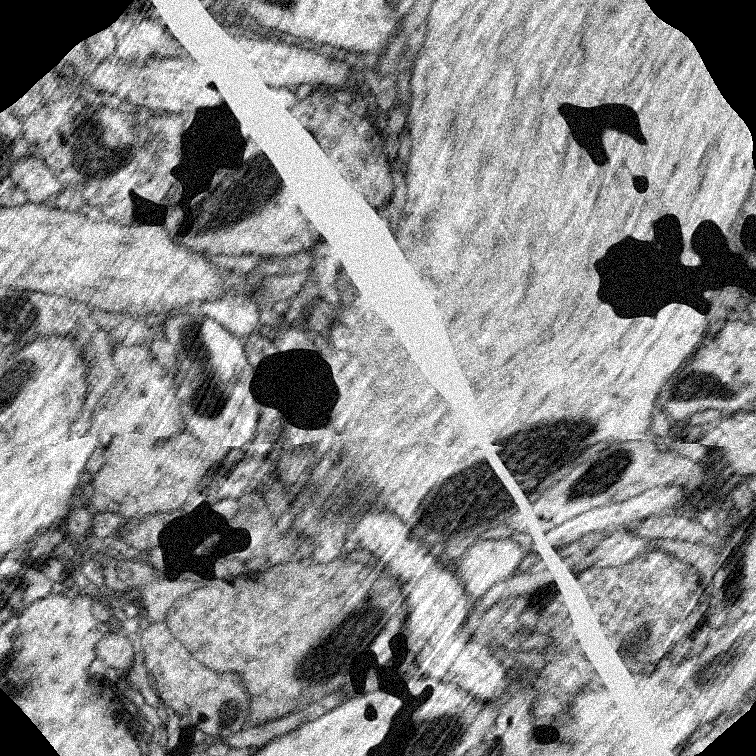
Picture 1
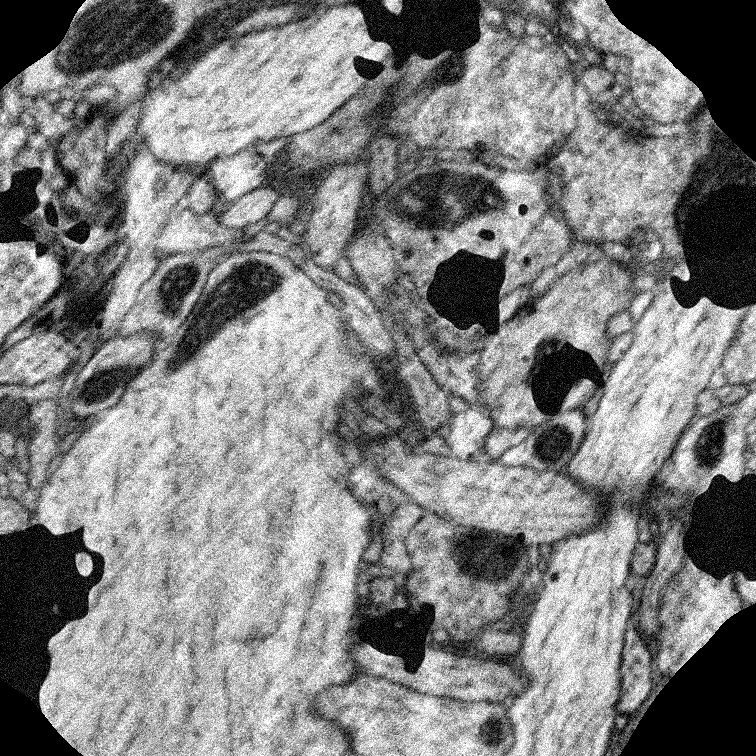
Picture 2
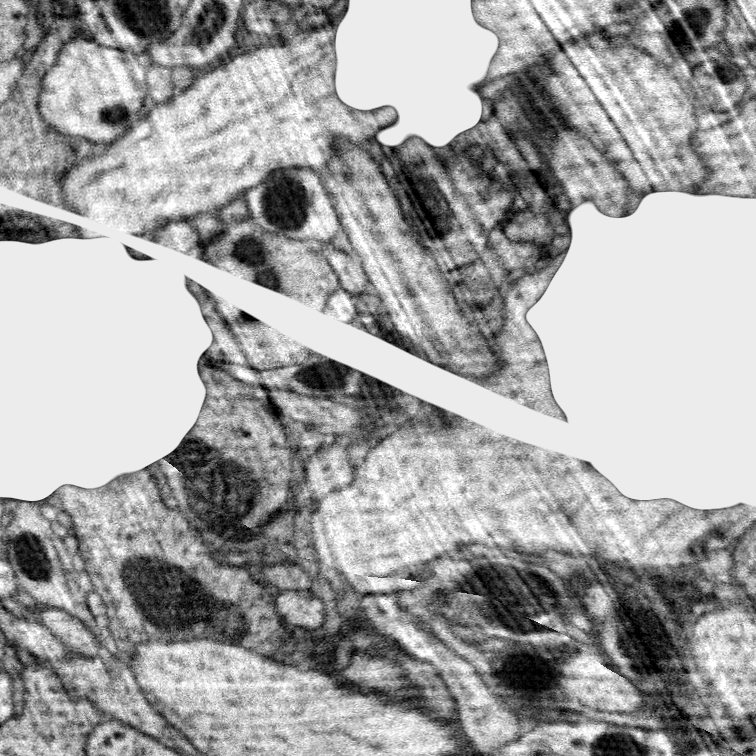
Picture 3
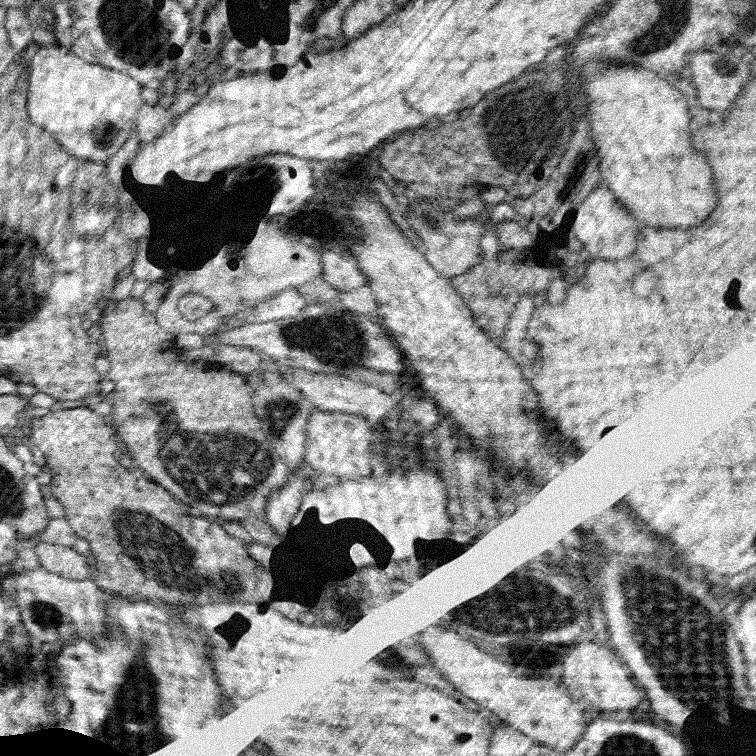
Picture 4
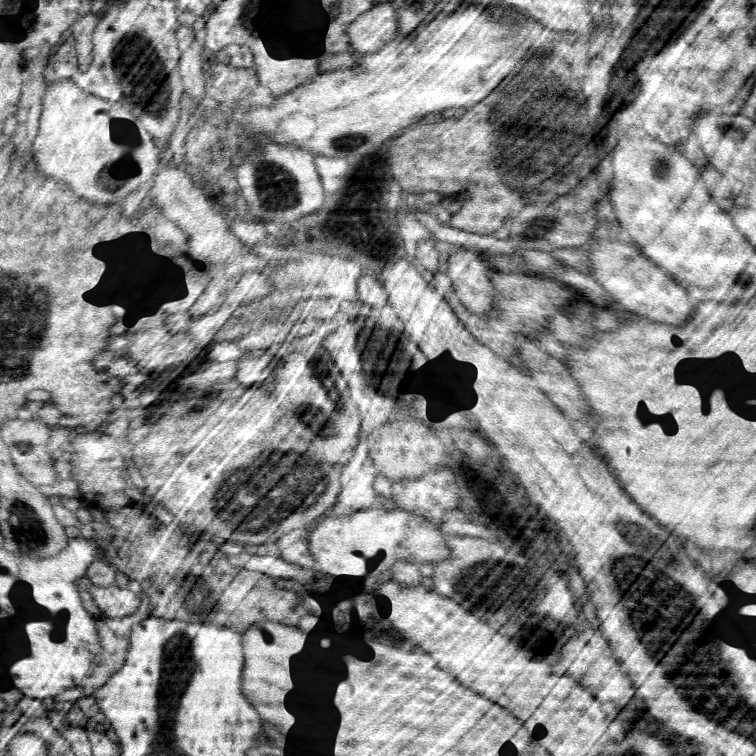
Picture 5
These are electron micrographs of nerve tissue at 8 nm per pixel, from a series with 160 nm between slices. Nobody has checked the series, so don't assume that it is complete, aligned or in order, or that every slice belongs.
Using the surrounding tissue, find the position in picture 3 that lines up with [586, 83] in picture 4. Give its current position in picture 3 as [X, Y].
[599, 85]

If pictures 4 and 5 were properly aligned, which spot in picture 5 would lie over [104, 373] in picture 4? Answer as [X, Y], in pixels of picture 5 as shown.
[124, 397]

